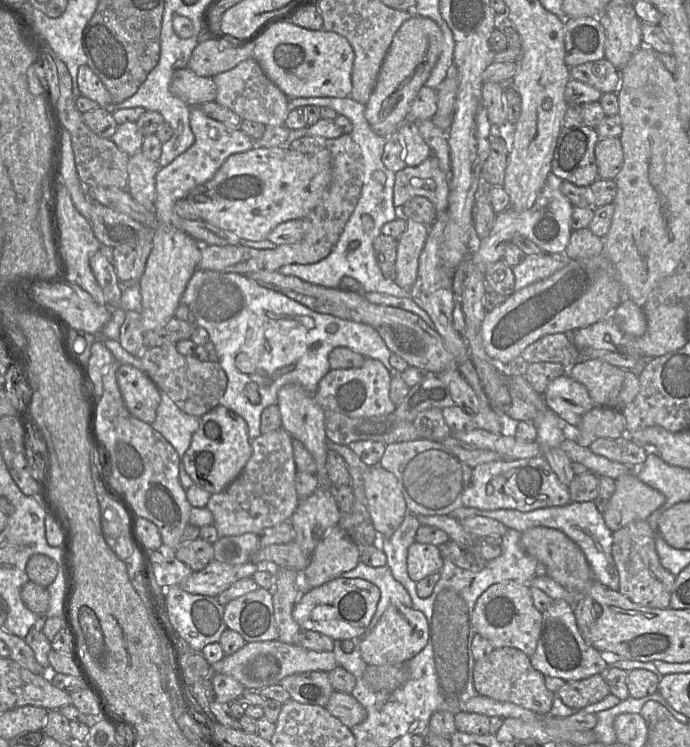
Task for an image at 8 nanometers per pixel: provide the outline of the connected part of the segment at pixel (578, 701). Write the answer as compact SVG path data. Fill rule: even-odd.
M595 674L581 680L566 681L555 696L569 708L580 710L603 700L609 693L610 689L603 675Z

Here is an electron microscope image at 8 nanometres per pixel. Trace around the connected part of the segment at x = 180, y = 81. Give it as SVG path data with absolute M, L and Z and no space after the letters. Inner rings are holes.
M188 67L177 69L173 75L170 89L190 107L200 107L215 101L217 86L212 77L198 76Z

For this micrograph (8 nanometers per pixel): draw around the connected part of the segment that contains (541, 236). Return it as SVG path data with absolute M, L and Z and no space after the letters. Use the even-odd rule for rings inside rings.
M550 173L547 183L539 192L535 203L530 209L515 211L508 208L498 213L488 236L476 242L476 252L472 252L476 262L483 265L485 269L487 266L503 259L507 244L516 235L530 239L545 253L564 254L572 232L570 218L573 205L559 190L558 181L560 180Z

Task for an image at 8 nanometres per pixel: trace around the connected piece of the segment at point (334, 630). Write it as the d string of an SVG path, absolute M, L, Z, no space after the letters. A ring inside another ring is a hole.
M339 577L319 587L304 590L294 605L292 616L301 630L315 631L342 642L365 635L379 599L379 588L369 581Z

